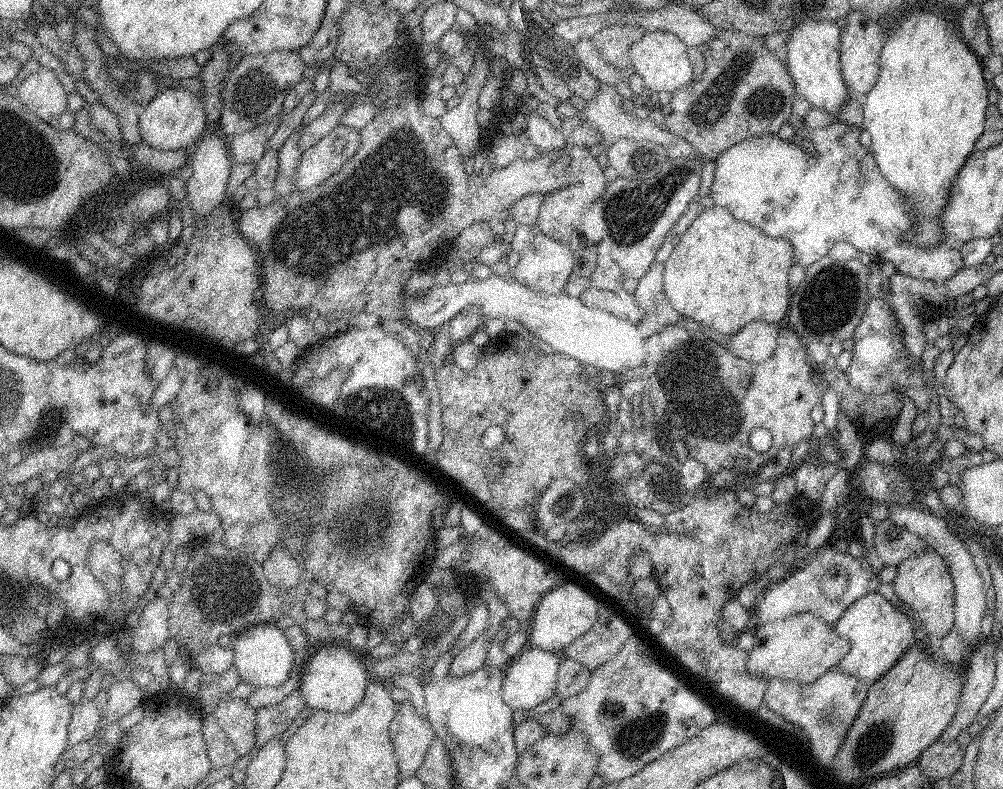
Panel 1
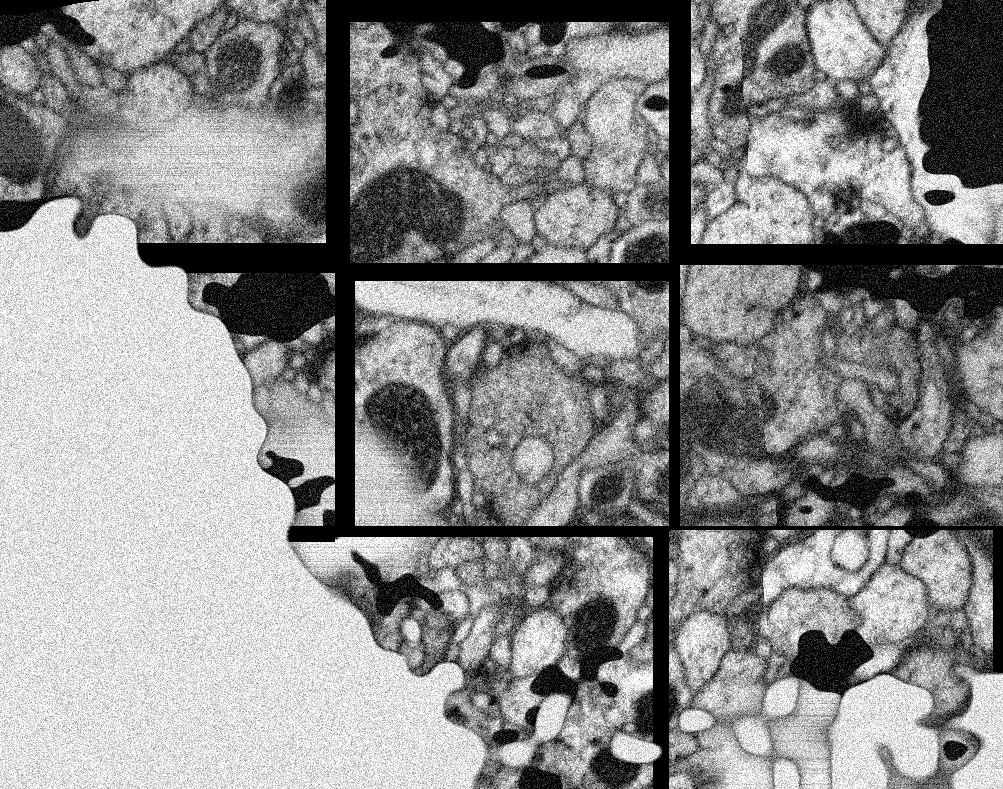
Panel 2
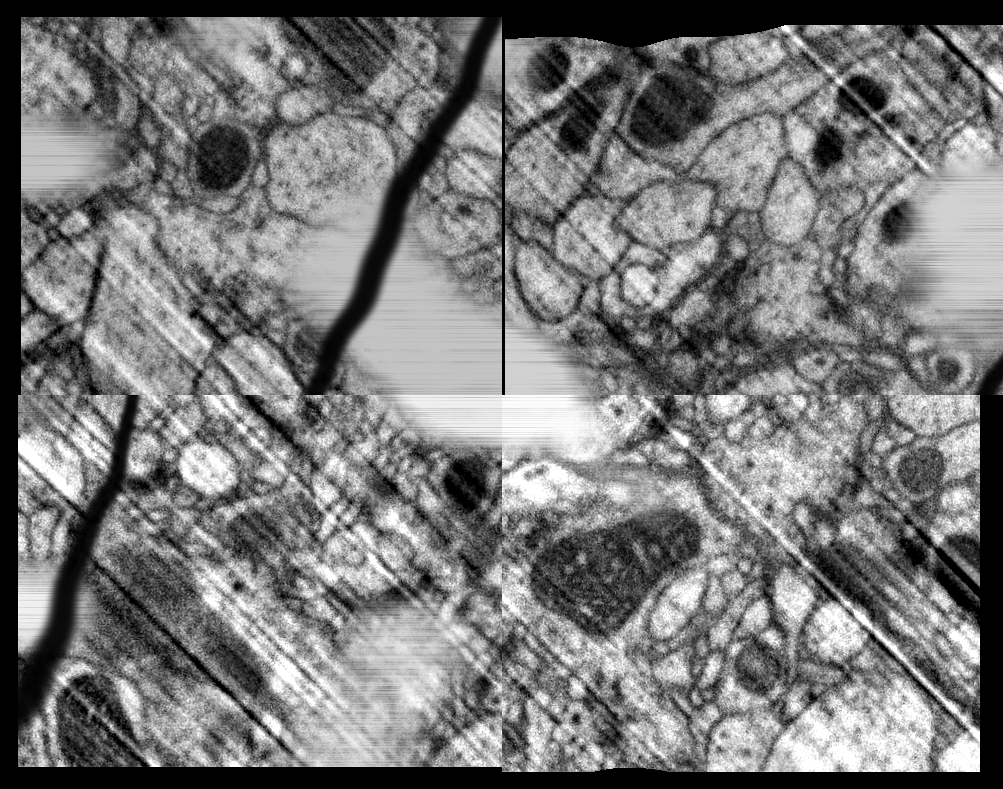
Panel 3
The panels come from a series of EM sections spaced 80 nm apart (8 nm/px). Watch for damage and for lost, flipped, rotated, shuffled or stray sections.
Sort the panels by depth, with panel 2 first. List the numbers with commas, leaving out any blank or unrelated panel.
2, 3, 1

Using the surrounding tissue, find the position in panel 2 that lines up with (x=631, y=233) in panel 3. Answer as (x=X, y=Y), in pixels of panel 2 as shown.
(x=850, y=603)

